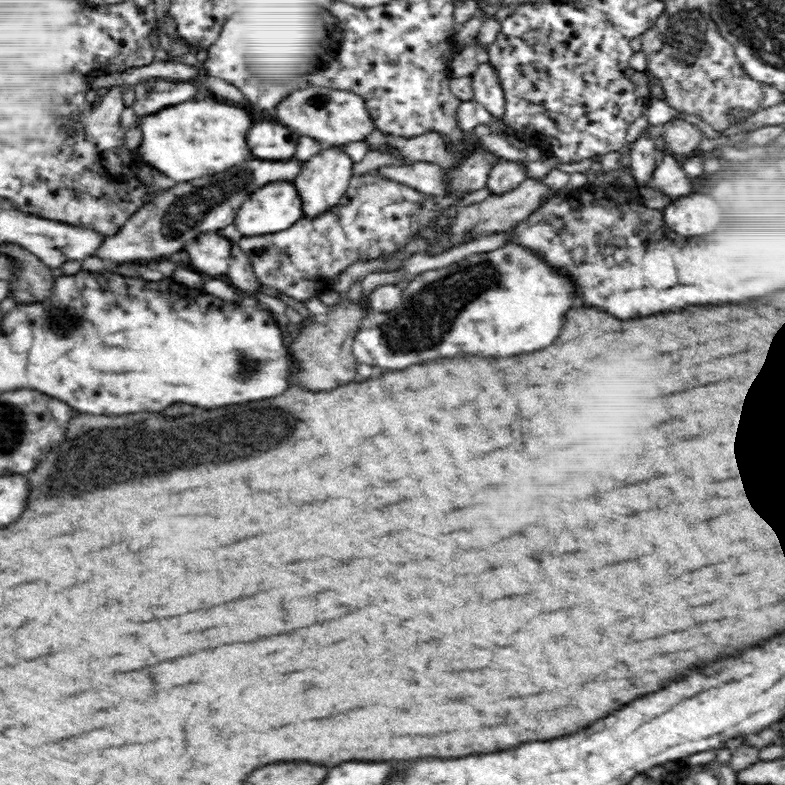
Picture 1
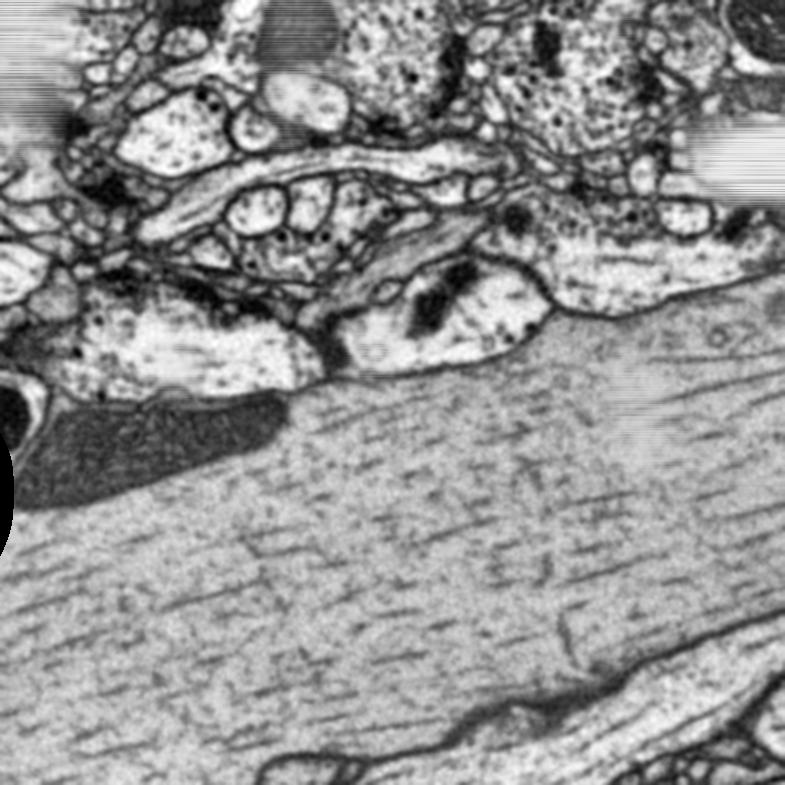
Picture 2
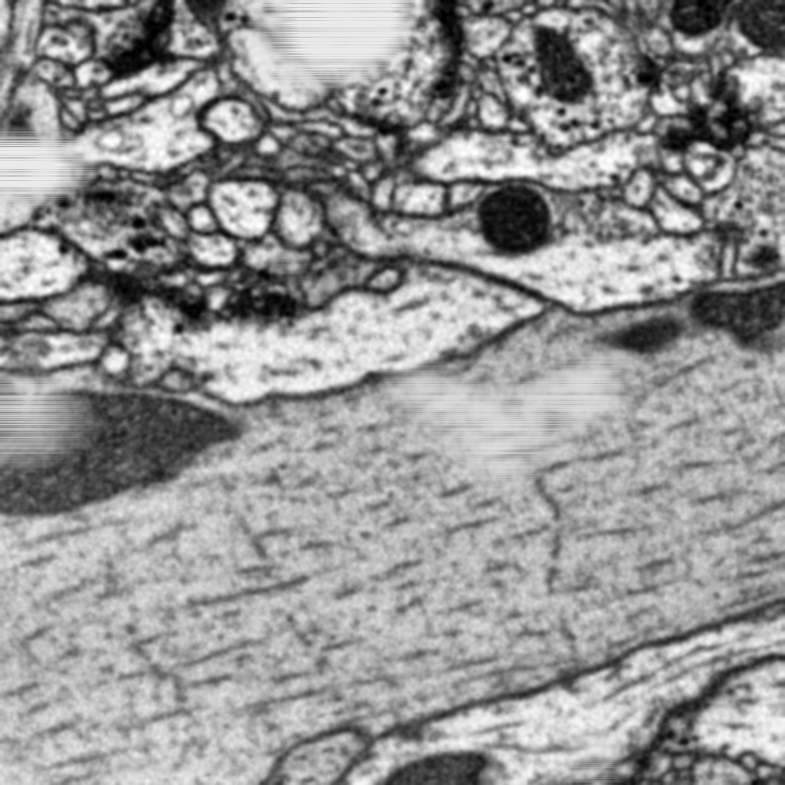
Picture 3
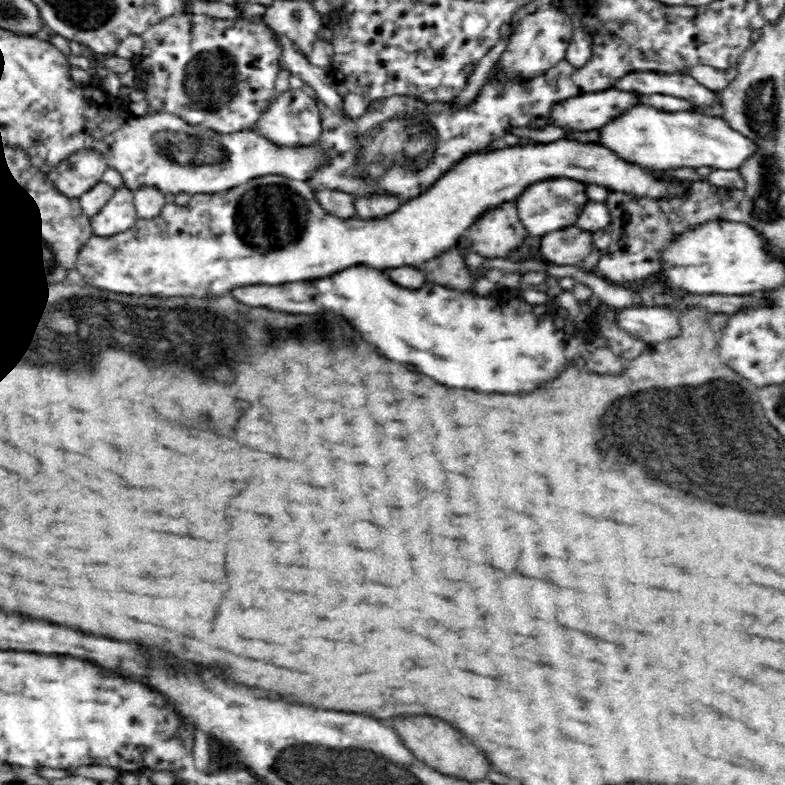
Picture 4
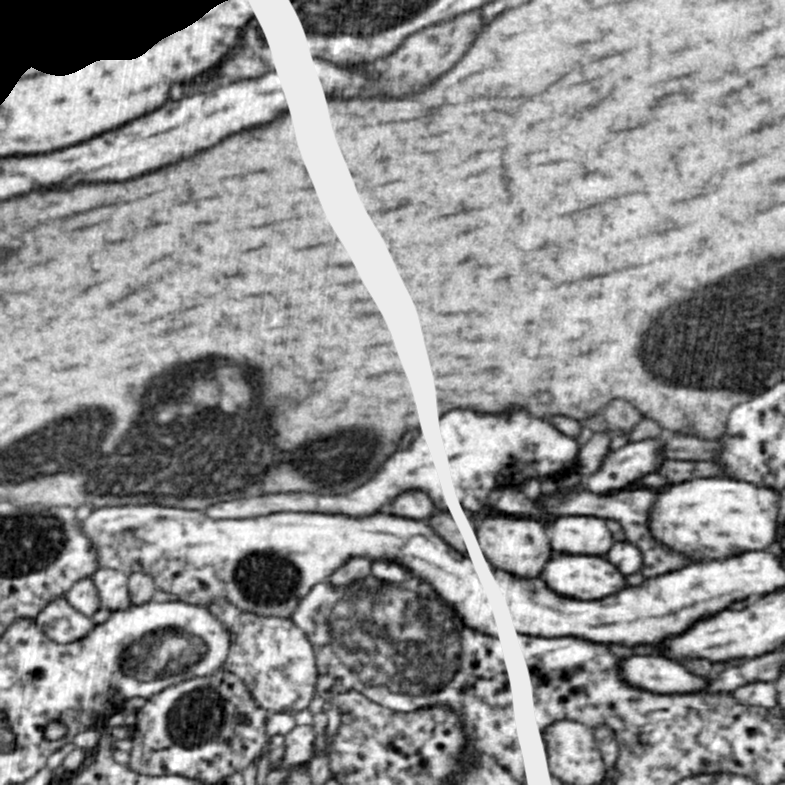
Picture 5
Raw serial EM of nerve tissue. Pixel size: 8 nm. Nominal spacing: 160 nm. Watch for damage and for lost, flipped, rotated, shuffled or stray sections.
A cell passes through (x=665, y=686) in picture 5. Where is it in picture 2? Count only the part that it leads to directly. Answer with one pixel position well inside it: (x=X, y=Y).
(x=252, y=132)

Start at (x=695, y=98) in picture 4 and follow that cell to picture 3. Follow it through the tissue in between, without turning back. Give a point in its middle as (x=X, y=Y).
(x=160, y=79)

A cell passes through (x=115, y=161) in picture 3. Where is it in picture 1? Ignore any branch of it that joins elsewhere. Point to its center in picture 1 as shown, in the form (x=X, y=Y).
(x=200, y=138)

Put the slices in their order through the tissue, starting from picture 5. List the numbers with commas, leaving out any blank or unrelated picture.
5, 4, 3, 2, 1

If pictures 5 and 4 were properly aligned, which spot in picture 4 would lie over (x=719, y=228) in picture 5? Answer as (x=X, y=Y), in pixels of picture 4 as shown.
(x=701, y=541)

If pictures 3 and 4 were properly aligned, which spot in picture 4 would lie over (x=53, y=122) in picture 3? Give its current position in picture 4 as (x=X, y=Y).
(x=731, y=122)

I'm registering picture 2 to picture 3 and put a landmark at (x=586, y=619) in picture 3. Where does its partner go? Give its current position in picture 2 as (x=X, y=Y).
(x=586, y=619)

